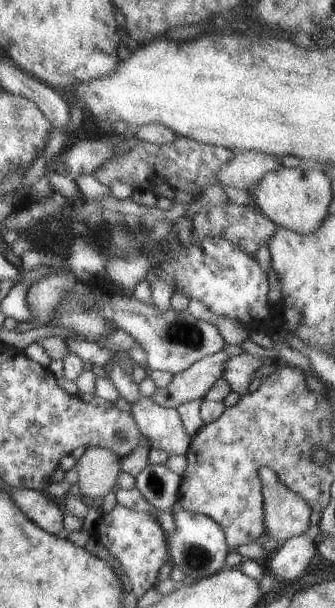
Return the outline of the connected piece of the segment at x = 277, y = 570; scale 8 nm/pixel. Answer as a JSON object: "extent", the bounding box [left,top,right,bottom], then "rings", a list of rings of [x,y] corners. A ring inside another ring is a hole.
{"extent":[267,534,317,582],"rings":[[[307,534],[291,538],[283,543],[273,556],[269,556],[267,575],[276,582],[297,580],[309,568],[315,554],[317,550],[314,542]]]}

